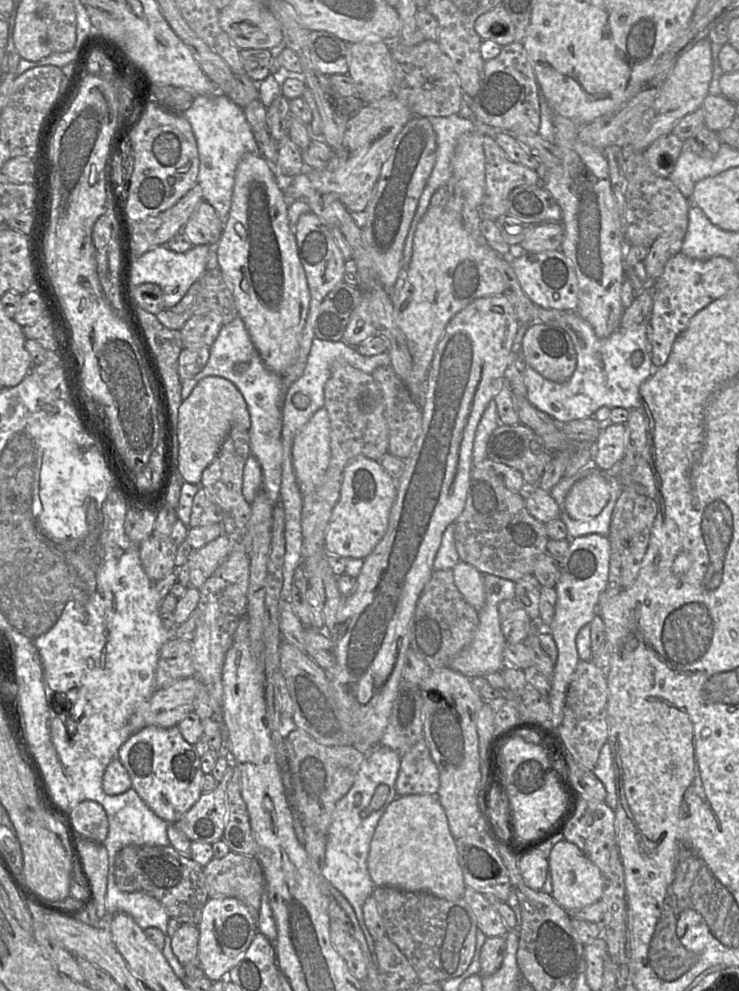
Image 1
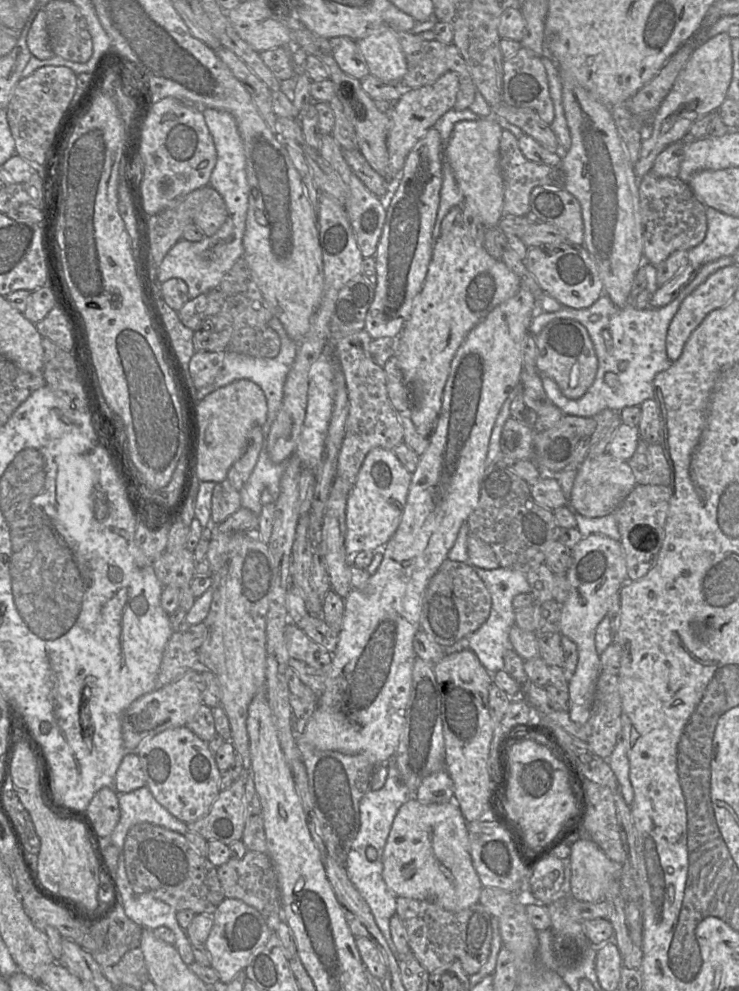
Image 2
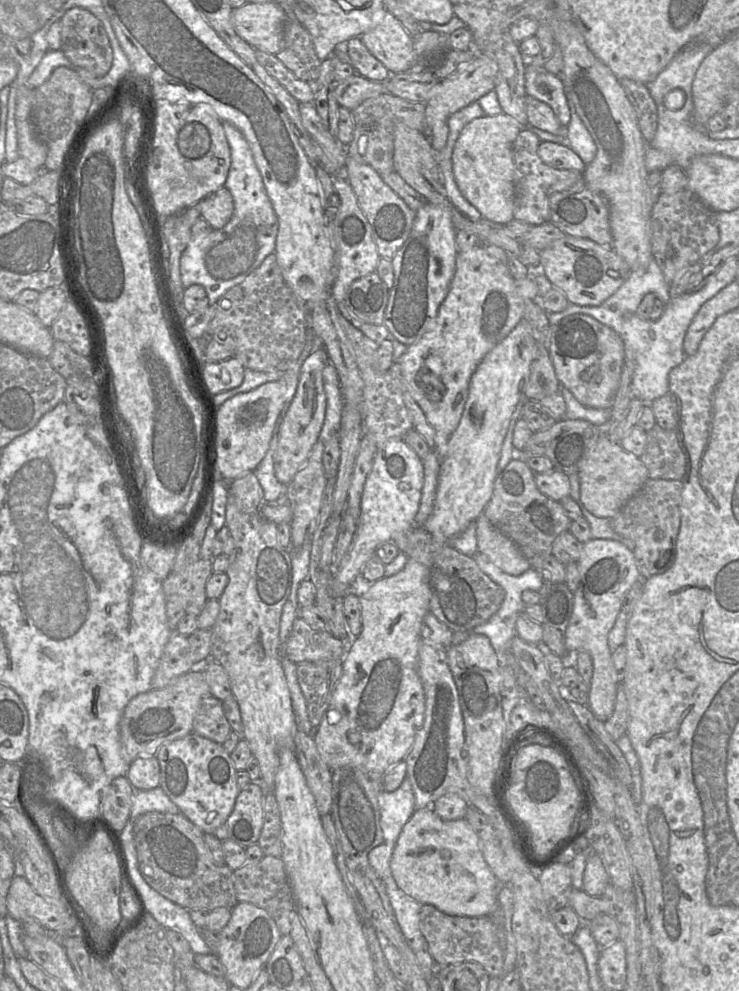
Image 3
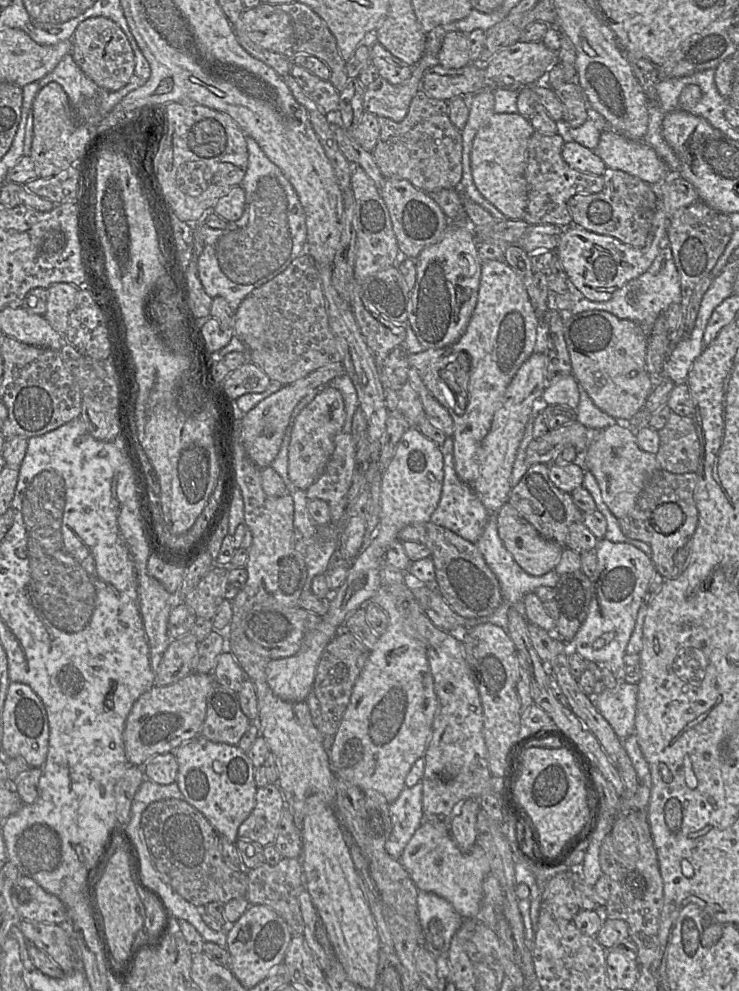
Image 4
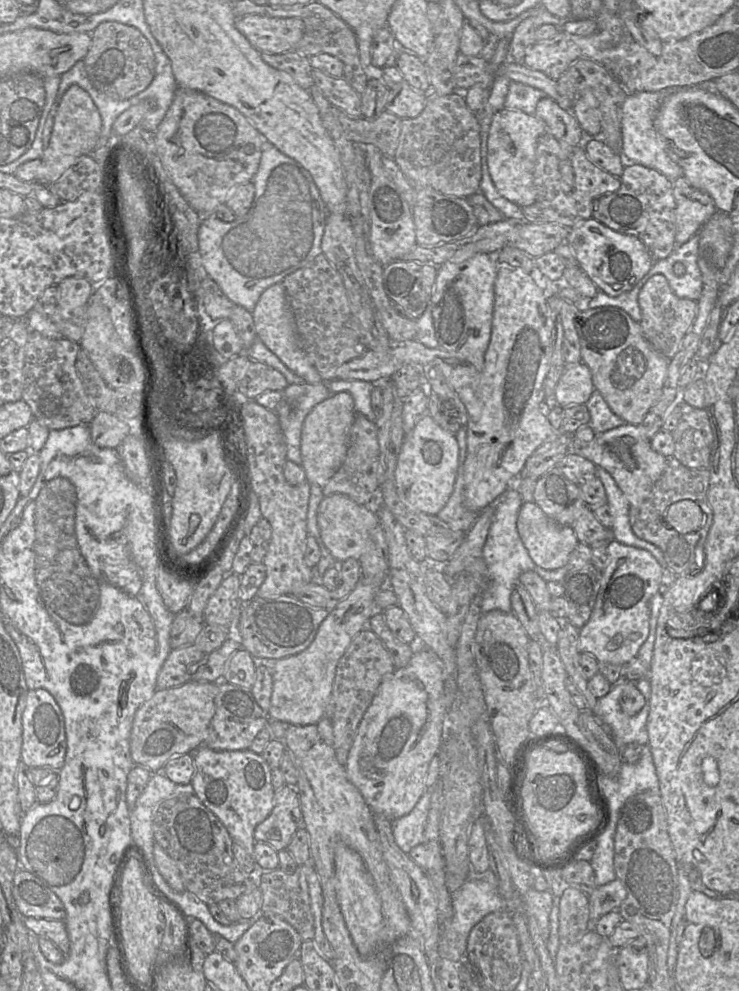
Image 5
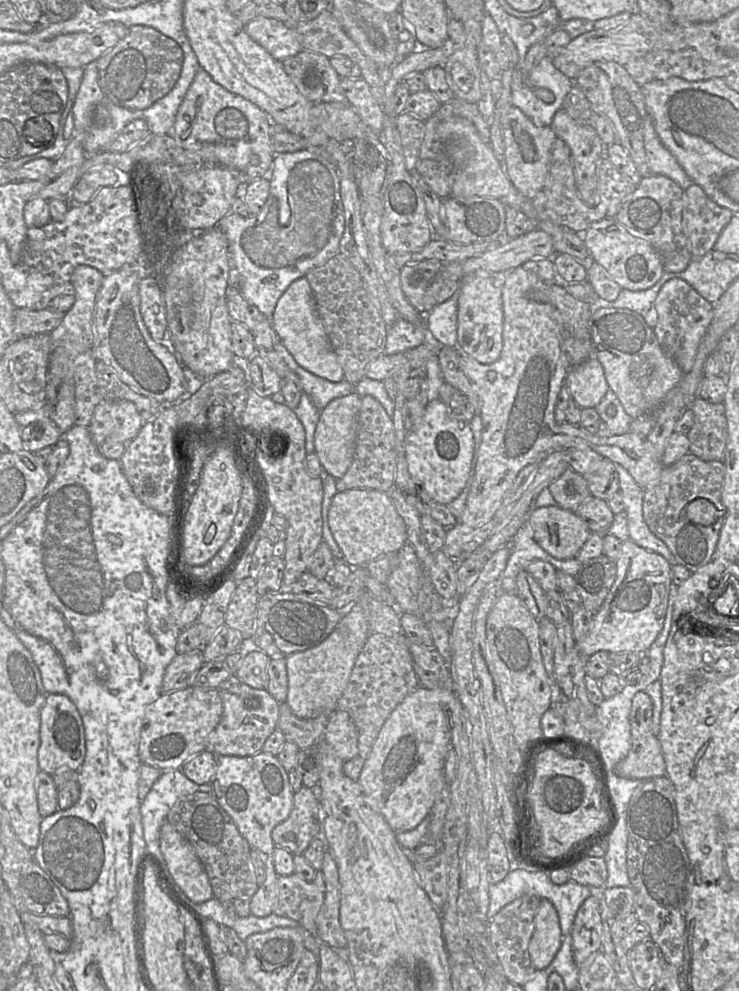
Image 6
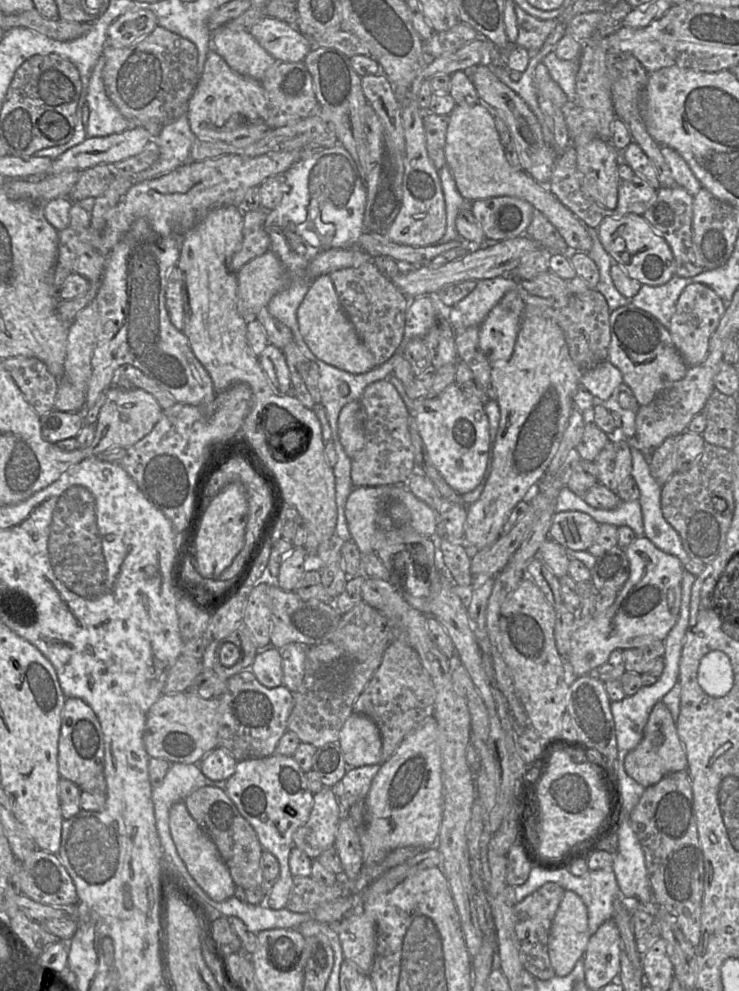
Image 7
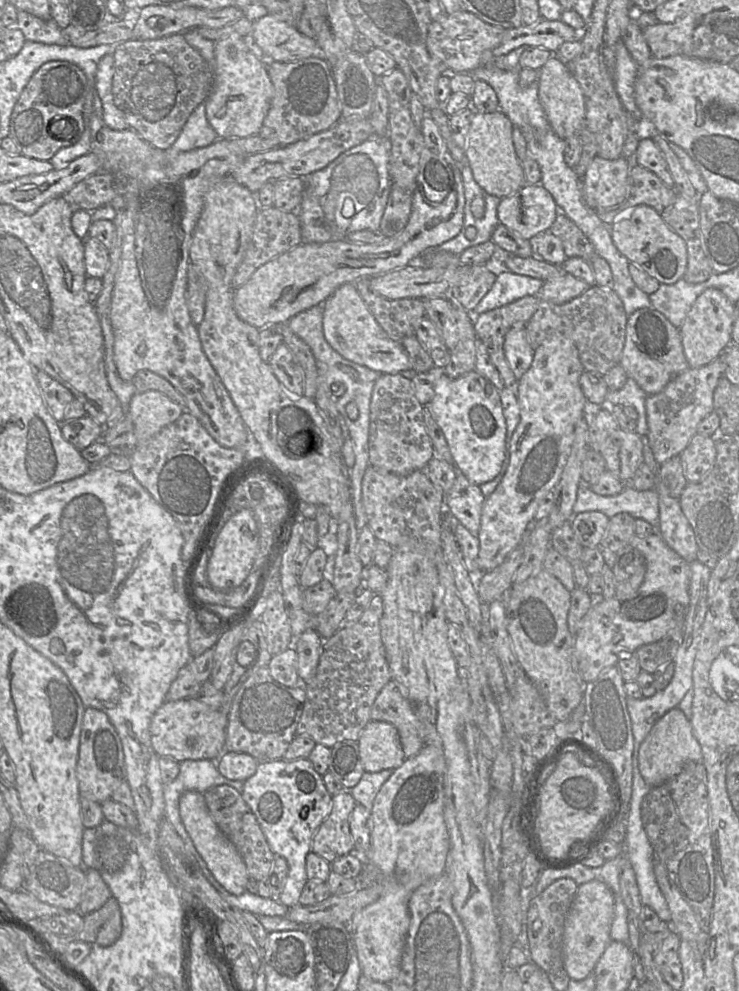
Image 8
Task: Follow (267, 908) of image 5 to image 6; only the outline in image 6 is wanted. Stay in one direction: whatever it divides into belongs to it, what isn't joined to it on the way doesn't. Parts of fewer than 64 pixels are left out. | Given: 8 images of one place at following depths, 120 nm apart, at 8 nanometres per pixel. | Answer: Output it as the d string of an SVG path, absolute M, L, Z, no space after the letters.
M317 872L313 881L307 881L297 874L278 877L278 901L274 914L293 919L300 927L312 934L318 934L316 920L325 900L326 884L323 875Z

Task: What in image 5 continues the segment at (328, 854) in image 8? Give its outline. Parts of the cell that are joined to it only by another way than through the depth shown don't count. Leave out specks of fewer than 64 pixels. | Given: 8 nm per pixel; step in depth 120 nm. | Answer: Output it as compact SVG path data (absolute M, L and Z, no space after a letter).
M286 785L276 789L270 815L254 831L258 842L269 844L275 850L285 850L294 833L303 827L300 797L294 787Z

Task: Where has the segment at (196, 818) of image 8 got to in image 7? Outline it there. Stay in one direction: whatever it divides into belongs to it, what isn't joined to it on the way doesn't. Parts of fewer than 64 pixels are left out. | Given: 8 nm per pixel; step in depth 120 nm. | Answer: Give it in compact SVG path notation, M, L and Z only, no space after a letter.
M179 801L171 807L169 827L177 852L188 873L207 896L217 902L233 897L237 887L231 878L228 867L215 844L192 818L184 801Z

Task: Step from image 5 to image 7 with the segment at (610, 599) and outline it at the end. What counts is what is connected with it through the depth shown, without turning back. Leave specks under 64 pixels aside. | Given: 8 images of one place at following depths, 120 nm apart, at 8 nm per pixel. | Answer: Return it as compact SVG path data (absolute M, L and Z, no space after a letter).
M639 536L625 549L630 574L618 589L611 606L570 636L568 663L576 678L594 673L614 650L640 648L664 641L676 624L681 606L684 567L675 556L657 548L646 536Z

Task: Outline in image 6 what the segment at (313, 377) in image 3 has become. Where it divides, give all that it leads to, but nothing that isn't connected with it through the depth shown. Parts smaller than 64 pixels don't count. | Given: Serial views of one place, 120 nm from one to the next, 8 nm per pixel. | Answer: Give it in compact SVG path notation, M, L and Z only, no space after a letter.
M354 392L331 400L320 411L319 421L315 429L314 451L323 470L336 479L344 475L353 459L358 430L359 396Z

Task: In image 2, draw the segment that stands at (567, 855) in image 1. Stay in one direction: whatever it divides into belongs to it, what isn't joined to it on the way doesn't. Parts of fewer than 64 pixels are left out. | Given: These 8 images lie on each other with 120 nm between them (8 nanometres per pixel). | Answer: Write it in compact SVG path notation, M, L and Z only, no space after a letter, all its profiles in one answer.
M578 839L569 856L571 876L569 896L583 902L605 898L611 882L621 875L621 864L611 861L590 839Z

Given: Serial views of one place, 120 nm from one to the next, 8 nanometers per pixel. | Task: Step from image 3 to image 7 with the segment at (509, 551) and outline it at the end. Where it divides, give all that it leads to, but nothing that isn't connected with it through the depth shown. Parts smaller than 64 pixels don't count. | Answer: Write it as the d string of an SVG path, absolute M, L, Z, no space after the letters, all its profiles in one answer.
M580 511L556 512L549 538L571 551L586 551L595 541L600 524Z

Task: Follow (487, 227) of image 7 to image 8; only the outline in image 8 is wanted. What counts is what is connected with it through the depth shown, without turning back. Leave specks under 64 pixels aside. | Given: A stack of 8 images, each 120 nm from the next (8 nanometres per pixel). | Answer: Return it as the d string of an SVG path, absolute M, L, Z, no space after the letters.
M524 184L514 194L501 198L497 207L500 224L518 232L525 239L530 239L540 233L549 231L559 213L560 209L552 195L540 184Z

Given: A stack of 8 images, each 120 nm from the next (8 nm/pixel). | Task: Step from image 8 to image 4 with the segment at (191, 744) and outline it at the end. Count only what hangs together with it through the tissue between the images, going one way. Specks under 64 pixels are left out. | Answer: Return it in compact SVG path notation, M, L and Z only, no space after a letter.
M192 672L167 686L153 686L133 704L124 724L123 744L131 765L143 767L152 757L171 753L181 744L200 736L207 701L214 688L212 674Z

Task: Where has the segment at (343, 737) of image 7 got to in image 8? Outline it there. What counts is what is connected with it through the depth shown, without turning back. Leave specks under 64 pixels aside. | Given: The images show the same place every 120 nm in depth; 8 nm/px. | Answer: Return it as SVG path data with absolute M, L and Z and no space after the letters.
M371 720L361 731L357 741L365 771L394 770L407 759L398 730L388 722Z

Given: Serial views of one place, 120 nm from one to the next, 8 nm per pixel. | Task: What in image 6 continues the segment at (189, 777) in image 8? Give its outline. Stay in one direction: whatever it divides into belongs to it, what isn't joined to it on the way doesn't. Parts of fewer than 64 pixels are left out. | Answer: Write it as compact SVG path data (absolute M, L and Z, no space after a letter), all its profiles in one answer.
M180 769L163 771L162 775L153 784L151 790L141 802L141 817L143 826L143 836L146 843L147 852L153 855L160 863L164 873L167 868L160 850L160 831L166 821L166 817L173 805L181 798L196 792L212 793L211 784L196 784L191 781Z

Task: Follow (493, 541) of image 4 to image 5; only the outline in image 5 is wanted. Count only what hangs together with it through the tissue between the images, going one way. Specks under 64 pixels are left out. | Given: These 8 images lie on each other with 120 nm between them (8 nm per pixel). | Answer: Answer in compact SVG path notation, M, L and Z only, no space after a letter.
M509 490L500 495L492 504L494 515L481 554L490 575L489 588L479 597L479 605L482 614L493 610L499 610L505 613L511 612L511 594L515 585L520 582L520 575L524 572L534 571L546 582L562 583L565 575L569 571L566 566L555 570L545 570L534 563L517 530L517 518L523 503L522 497L518 491Z

